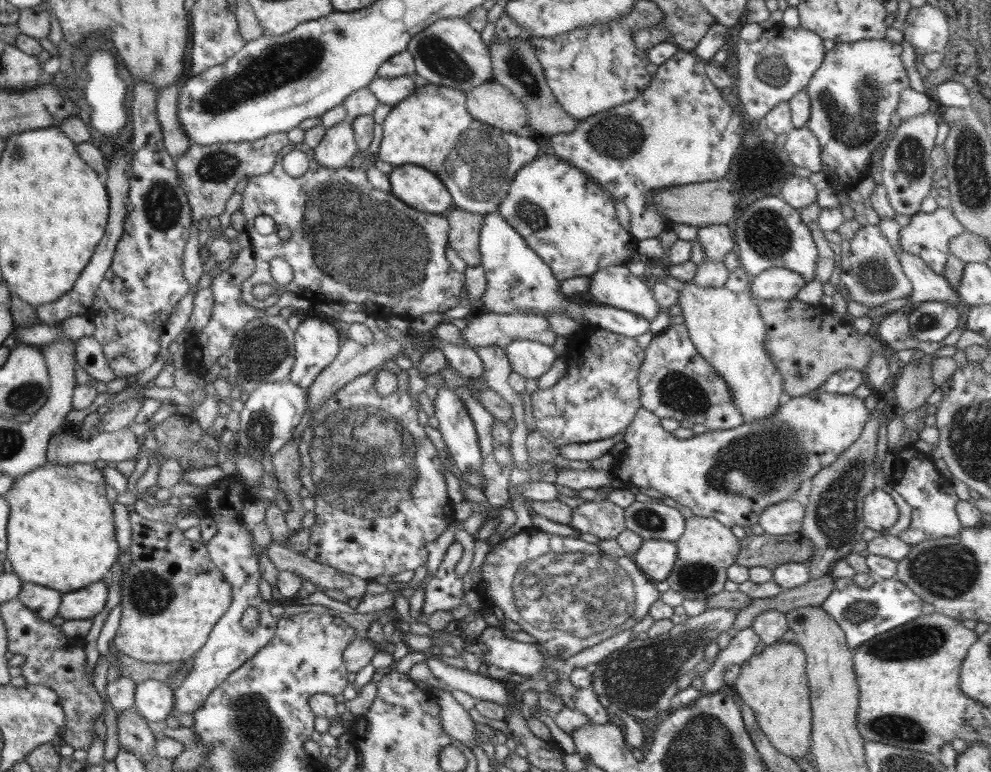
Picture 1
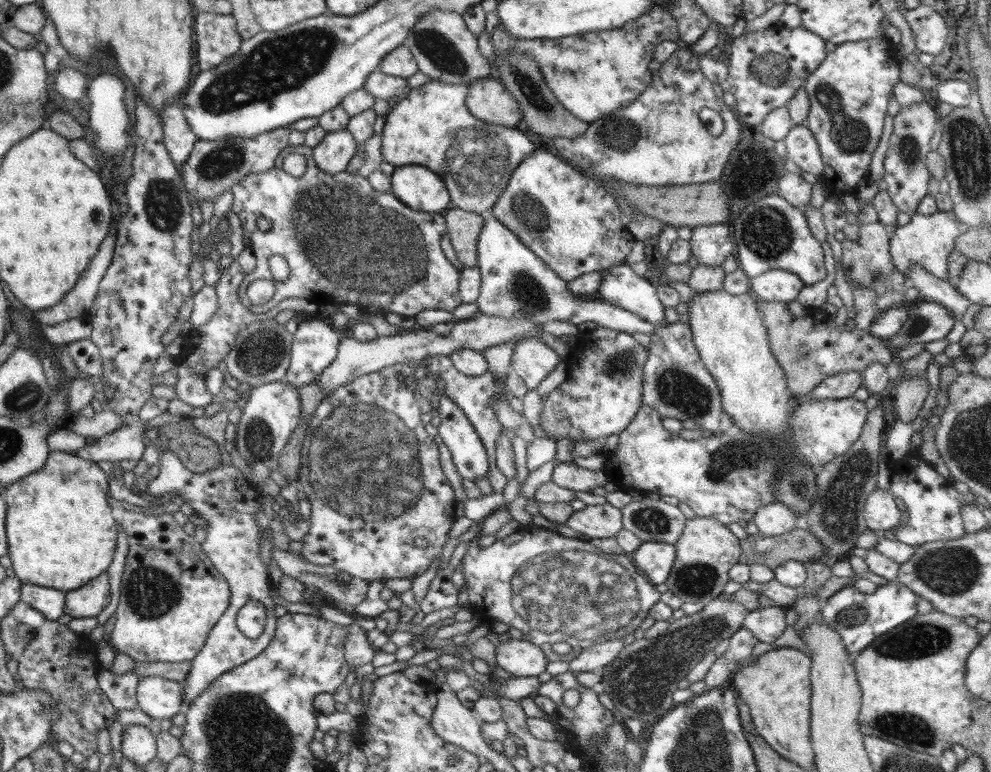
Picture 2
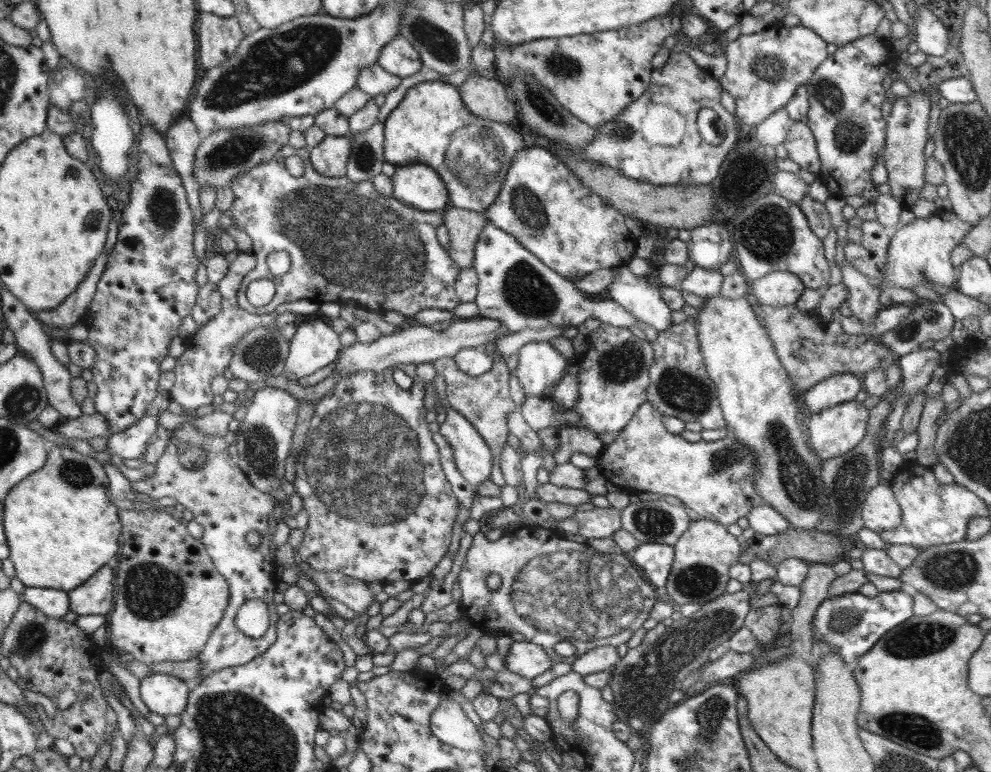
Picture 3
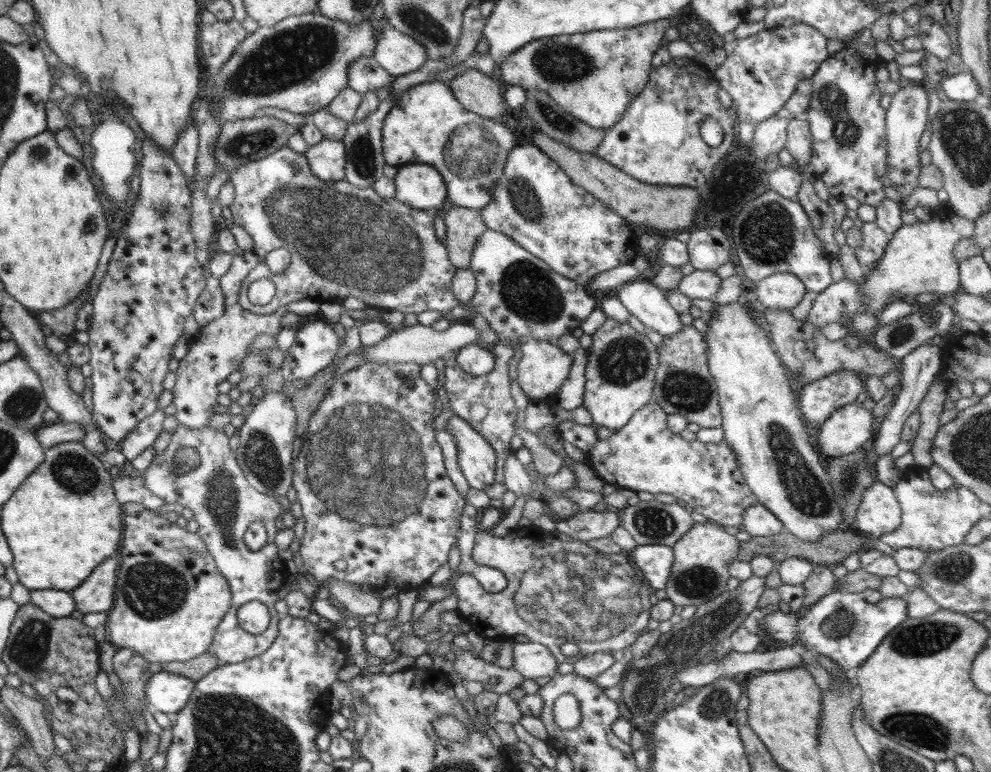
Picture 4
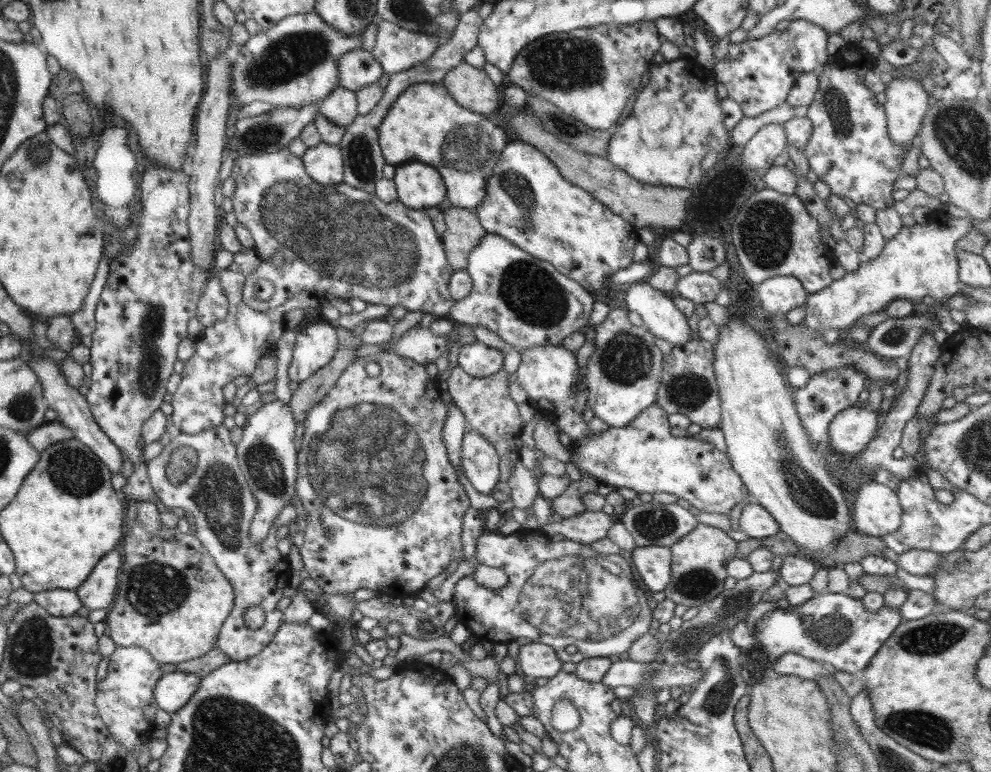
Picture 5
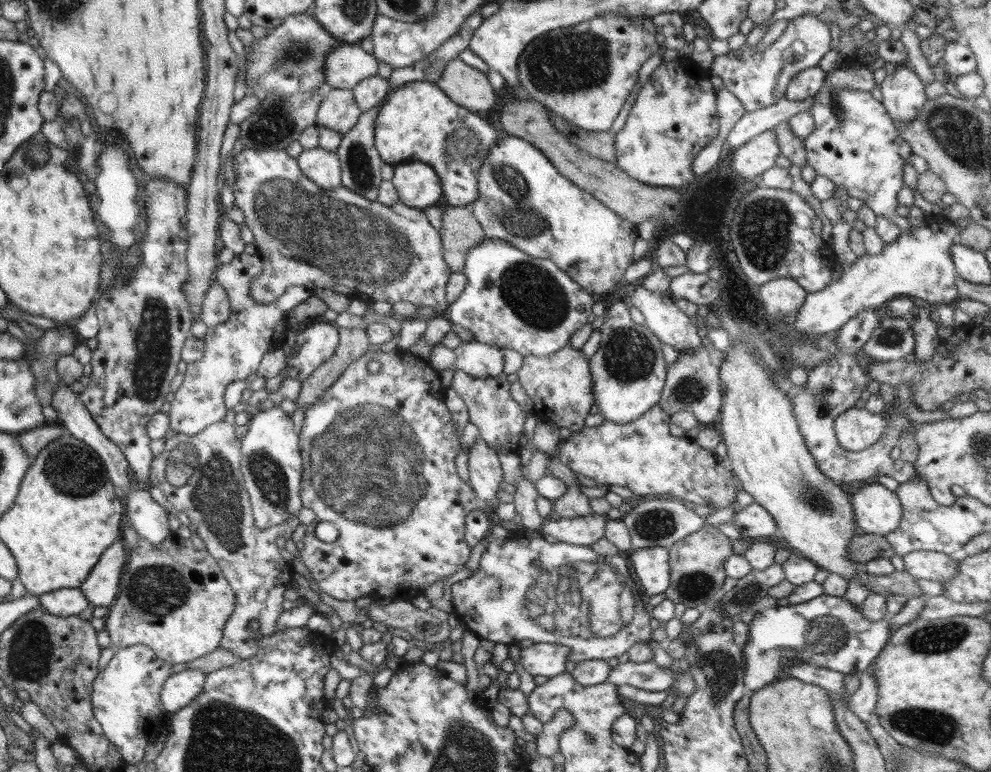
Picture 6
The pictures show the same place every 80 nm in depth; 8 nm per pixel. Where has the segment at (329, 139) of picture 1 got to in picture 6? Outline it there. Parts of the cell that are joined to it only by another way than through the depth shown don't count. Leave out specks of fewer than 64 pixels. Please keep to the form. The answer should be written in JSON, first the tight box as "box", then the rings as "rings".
{"box":[296,147,343,191],"rings":[[[316,147],[303,149],[296,162],[306,178],[329,191],[343,185],[338,157],[335,152]]]}

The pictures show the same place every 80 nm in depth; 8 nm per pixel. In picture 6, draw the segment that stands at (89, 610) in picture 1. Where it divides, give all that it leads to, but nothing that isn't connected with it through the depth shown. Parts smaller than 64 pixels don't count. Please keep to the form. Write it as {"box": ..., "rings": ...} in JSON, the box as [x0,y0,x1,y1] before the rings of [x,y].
{"box":[79,537,128,607],"rings":[[[123,537],[116,539],[79,587],[92,606],[109,607],[119,594],[120,578],[128,560],[124,542]]]}

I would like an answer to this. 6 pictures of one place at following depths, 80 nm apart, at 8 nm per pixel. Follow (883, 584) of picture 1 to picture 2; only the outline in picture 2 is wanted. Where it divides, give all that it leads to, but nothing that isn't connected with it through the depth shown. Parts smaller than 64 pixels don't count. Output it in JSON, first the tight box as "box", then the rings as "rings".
{"box":[820,581,919,658],"rings":[[[897,581],[877,586],[874,594],[862,594],[855,587],[844,586],[840,592],[830,596],[824,602],[820,621],[830,626],[830,628],[836,629],[842,644],[844,644],[844,650],[852,658],[860,654],[872,640],[875,640],[881,634],[914,618],[918,614],[917,602],[919,599],[912,590]]]}

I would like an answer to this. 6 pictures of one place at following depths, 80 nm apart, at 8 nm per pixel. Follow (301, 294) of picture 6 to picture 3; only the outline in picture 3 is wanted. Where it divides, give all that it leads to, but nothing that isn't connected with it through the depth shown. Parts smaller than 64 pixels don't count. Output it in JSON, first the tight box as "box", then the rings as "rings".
{"box":[169,251,319,422],"rings":[[[250,251],[238,252],[237,258],[229,263],[226,275],[217,284],[219,293],[221,294],[221,310],[220,314],[212,318],[210,321],[199,325],[197,332],[191,335],[192,340],[188,342],[190,346],[185,348],[183,355],[176,359],[175,383],[169,390],[171,400],[176,400],[186,413],[182,416],[187,418],[186,422],[191,422],[195,419],[192,412],[206,404],[213,404],[212,399],[214,394],[210,389],[210,383],[214,376],[223,374],[224,370],[230,364],[231,356],[235,351],[236,345],[240,339],[245,337],[247,332],[258,327],[266,327],[271,329],[279,329],[275,325],[278,314],[282,315],[285,312],[294,313],[294,315],[312,315],[319,311],[319,305],[310,299],[300,299],[286,303],[284,306],[278,307],[278,311],[266,315],[254,315],[240,308],[237,304],[237,292],[241,285],[242,279],[256,266],[256,257]]]}

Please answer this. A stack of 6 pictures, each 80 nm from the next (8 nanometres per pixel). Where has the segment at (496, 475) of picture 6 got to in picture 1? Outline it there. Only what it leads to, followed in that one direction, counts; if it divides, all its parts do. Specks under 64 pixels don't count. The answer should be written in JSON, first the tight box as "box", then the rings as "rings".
{"box":[433,387,482,473],"rings":[[[440,387],[433,405],[446,451],[452,454],[460,472],[480,473],[482,455],[479,438],[464,401],[453,390]]]}

